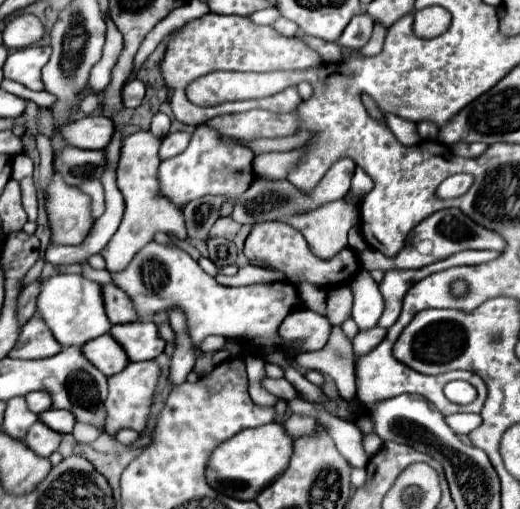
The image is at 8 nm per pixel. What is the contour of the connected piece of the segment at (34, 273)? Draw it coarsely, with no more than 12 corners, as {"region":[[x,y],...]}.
{"region":[[40,258],[21,279],[21,289],[40,278],[45,260]]}

